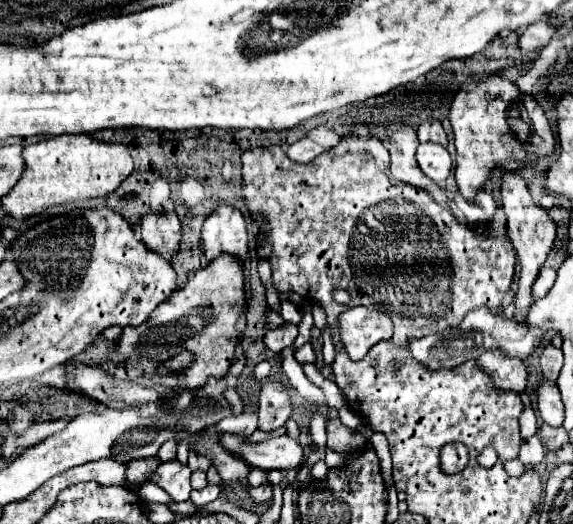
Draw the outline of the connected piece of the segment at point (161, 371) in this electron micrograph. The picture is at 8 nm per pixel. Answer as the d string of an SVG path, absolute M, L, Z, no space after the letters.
M181 351L179 355L163 361L157 365L155 373L159 377L167 377L167 375L179 375L183 371L189 369L189 365L193 365L193 359L195 359L195 353L193 351Z

